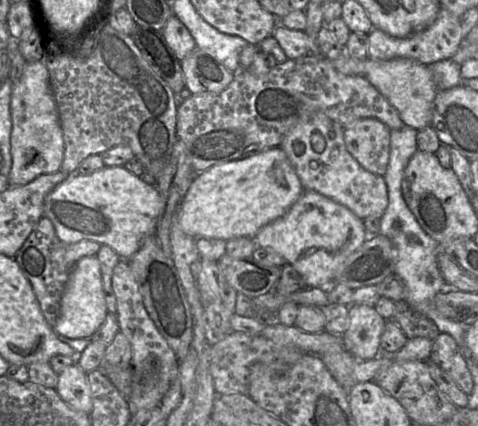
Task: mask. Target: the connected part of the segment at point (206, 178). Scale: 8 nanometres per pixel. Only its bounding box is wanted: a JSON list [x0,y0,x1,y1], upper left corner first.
[178,147,305,239]

